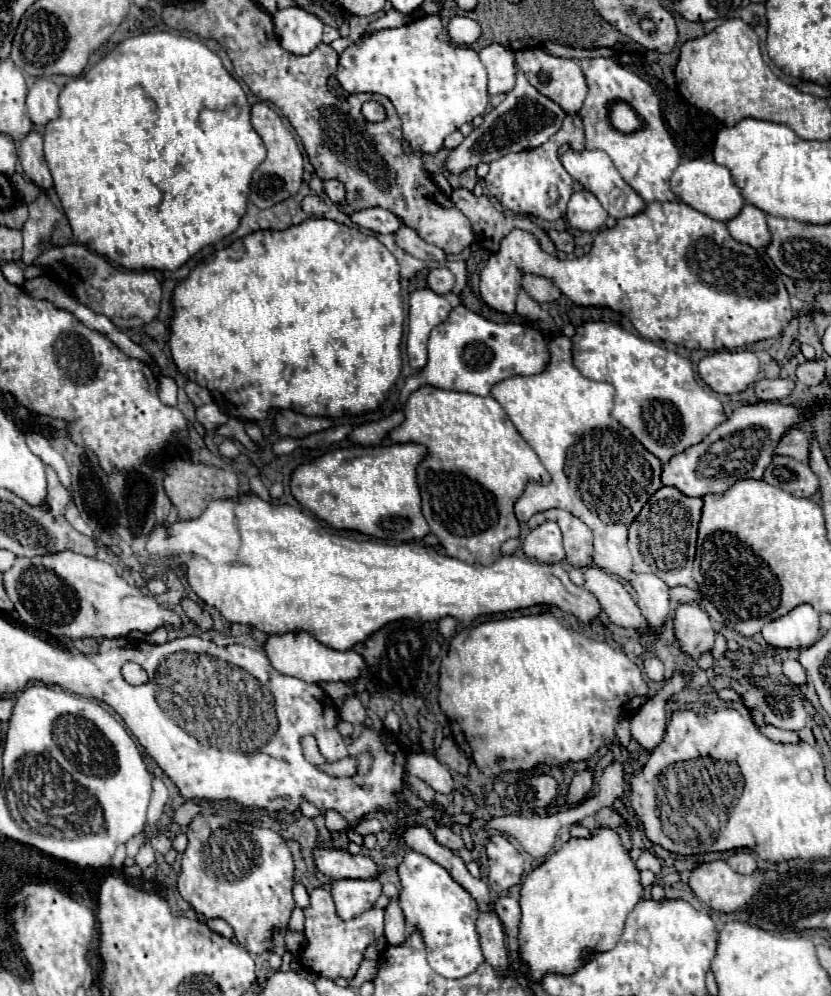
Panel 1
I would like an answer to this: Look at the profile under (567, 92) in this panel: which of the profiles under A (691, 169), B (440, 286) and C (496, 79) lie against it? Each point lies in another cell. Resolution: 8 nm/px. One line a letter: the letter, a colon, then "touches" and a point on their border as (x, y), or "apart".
A: apart
B: apart
C: touches (514, 61)

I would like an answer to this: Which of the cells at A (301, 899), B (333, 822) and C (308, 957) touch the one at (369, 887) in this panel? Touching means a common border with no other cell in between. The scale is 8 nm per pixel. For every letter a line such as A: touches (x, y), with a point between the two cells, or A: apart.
A: apart
B: apart
C: touches (337, 912)

